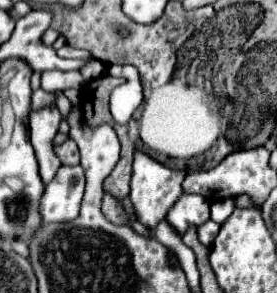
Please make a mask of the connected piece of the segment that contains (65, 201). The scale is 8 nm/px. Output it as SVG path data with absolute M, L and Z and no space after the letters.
M81 165L61 167L41 197L43 223L65 223L77 219L85 191L85 171Z

